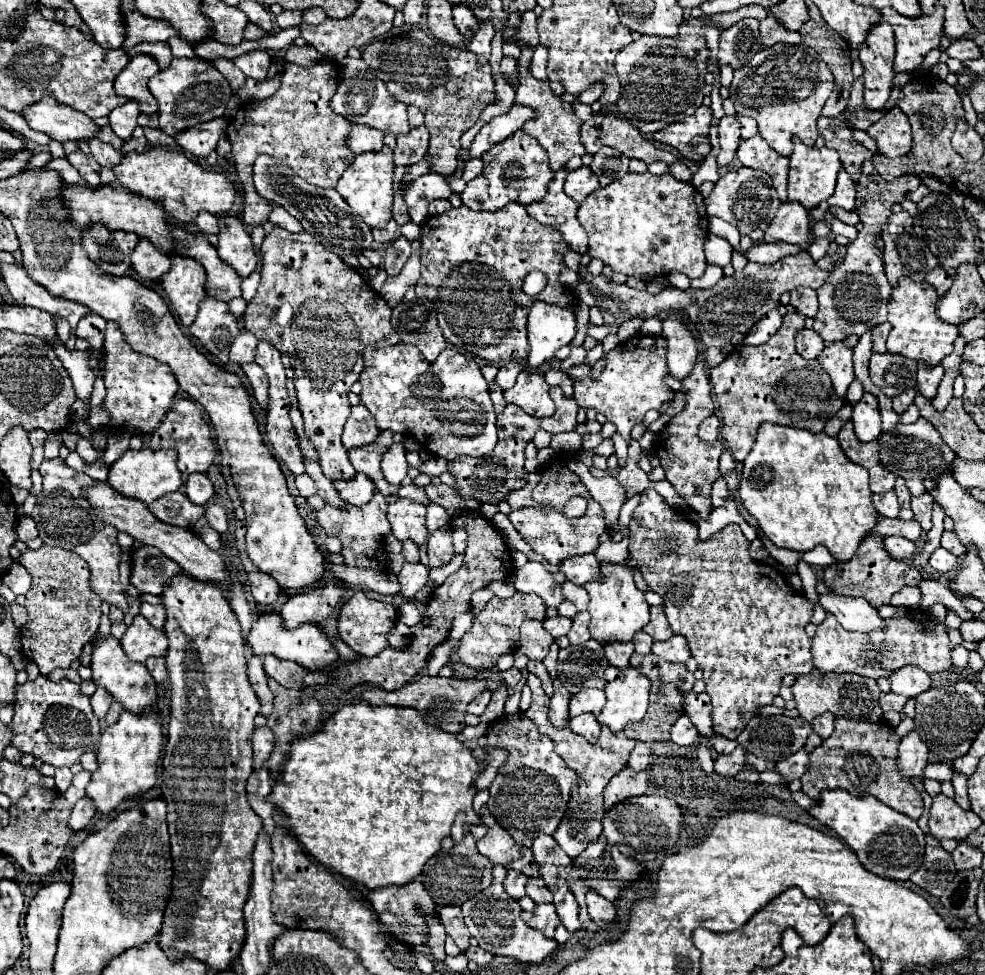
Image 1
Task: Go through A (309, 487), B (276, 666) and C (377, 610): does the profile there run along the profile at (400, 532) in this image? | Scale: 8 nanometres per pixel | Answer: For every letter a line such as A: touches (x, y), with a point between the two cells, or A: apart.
A: apart
B: apart
C: apart

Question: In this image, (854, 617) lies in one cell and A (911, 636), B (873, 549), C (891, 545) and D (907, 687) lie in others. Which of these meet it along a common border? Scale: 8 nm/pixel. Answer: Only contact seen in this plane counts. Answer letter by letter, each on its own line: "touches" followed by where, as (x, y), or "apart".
A: touches (844, 626)
B: touches (854, 596)
C: apart
D: apart

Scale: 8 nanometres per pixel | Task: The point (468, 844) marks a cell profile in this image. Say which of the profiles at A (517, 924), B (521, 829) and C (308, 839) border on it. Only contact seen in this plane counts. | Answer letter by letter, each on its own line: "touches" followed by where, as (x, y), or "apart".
A: touches (483, 889)
B: apart
C: touches (425, 863)

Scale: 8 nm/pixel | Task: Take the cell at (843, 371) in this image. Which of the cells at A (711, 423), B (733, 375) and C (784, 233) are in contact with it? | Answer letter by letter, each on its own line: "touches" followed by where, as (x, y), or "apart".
A: apart
B: touches (830, 380)
C: apart

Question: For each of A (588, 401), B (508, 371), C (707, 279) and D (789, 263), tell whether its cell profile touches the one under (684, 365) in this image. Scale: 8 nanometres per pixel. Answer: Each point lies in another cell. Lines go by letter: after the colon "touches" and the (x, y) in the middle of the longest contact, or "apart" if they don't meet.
A: touches (666, 353)
B: apart
C: apart
D: touches (694, 334)

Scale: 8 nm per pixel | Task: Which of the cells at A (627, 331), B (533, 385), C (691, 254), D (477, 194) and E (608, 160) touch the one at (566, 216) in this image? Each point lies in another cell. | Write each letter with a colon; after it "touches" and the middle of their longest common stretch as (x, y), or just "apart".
A: apart
B: apart
C: touches (583, 227)
D: touches (545, 193)
E: apart

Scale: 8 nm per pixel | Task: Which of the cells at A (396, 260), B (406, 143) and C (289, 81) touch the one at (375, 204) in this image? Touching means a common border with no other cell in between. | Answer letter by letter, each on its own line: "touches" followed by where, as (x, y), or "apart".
A: apart
B: touches (393, 158)
C: touches (344, 170)

